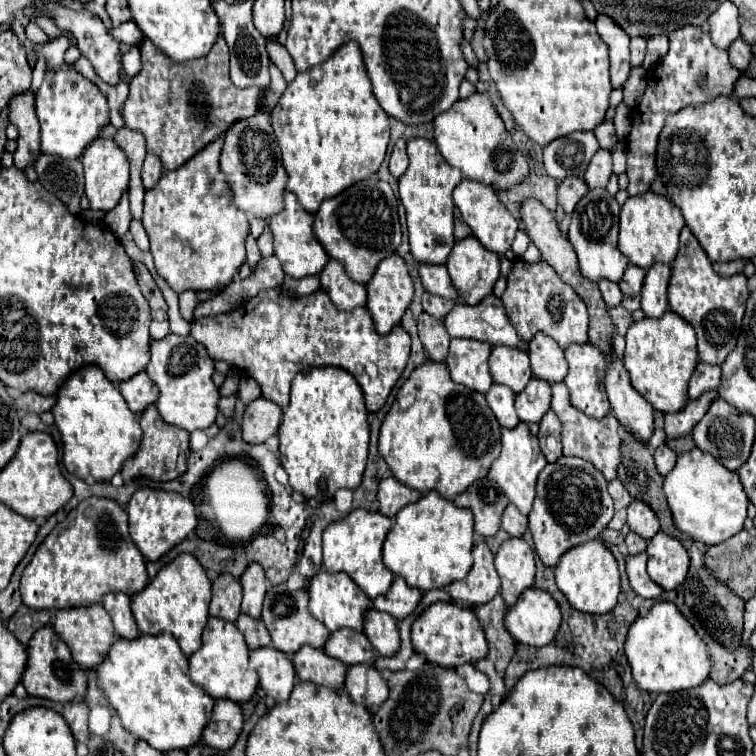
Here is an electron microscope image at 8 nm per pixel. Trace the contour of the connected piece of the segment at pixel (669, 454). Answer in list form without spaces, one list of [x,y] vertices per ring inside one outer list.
[[[662,444],[662,446],[658,446],[658,448],[654,450],[654,462],[656,462],[656,468],[658,468],[660,476],[666,476],[666,474],[674,468],[676,458],[678,458],[676,452],[670,450],[666,444]]]

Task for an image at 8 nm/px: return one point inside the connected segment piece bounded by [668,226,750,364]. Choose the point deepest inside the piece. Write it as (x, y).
(714, 305)

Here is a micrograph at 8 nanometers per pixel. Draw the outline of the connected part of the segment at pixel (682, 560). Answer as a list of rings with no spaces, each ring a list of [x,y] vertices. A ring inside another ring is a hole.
[[[658,532],[648,542],[648,574],[664,590],[674,590],[684,582],[688,562],[688,552],[676,538]]]

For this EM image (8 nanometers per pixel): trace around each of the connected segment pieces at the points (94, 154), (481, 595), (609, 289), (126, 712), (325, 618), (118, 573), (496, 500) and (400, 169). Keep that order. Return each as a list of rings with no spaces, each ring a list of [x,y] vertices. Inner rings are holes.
[[[98,138],[94,140],[86,152],[82,154],[82,164],[84,164],[84,176],[86,176],[86,196],[90,202],[92,210],[102,210],[108,212],[112,210],[120,196],[126,192],[128,188],[128,180],[130,180],[130,172],[128,172],[128,158],[124,156],[124,152],[116,146],[114,140],[106,140],[106,138]]]
[[[478,542],[472,550],[474,566],[468,572],[464,580],[452,582],[448,586],[448,592],[454,602],[468,602],[472,606],[486,604],[494,598],[494,594],[500,590],[500,576],[494,568],[494,554],[486,546],[486,542]]]
[[[600,280],[598,282],[598,286],[600,286],[600,292],[602,292],[602,296],[604,296],[604,302],[606,302],[606,306],[608,308],[612,308],[612,306],[618,306],[620,302],[622,302],[622,292],[620,292],[620,288],[618,288],[618,284],[614,284],[614,282],[610,282],[610,280]]]
[[[172,634],[146,636],[112,644],[110,656],[96,668],[98,684],[110,704],[116,708],[122,726],[146,740],[160,752],[188,750],[198,744],[202,730],[212,718],[214,700],[188,680],[188,656],[180,650]]]
[[[322,568],[310,580],[308,594],[310,594],[310,614],[316,620],[320,620],[330,632],[336,632],[340,628],[352,628],[352,630],[364,628],[364,618],[366,618],[366,612],[372,608],[372,600],[344,572],[330,574]]]
[[[90,496],[40,544],[22,574],[20,592],[22,602],[32,610],[60,610],[98,604],[108,592],[132,596],[144,590],[146,584],[146,560],[130,540],[128,512],[114,500]]]
[[[482,478],[456,496],[454,504],[458,508],[470,508],[474,514],[476,534],[488,538],[500,530],[500,512],[508,506],[508,498],[496,488],[496,484],[492,484],[492,480]]]
[[[398,140],[392,154],[390,154],[390,160],[388,160],[388,170],[390,174],[398,180],[408,168],[408,156],[406,156],[406,140]]]

